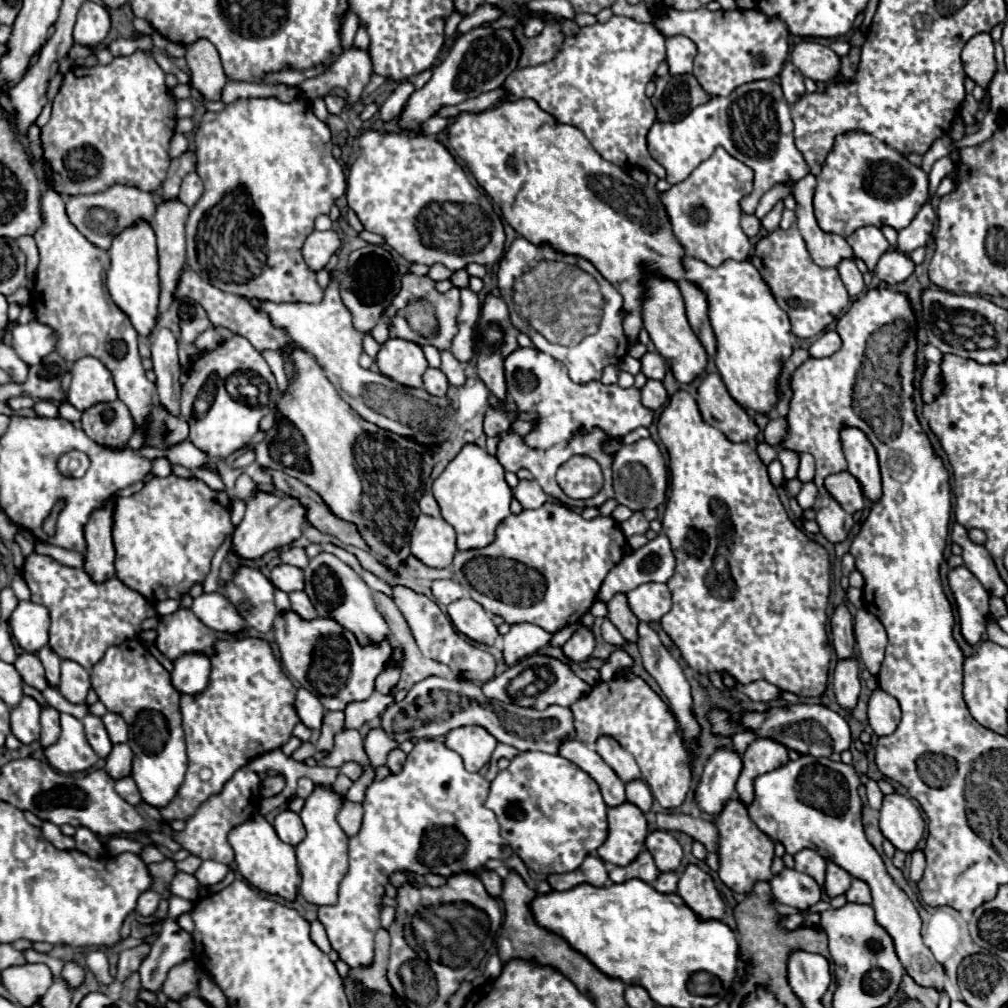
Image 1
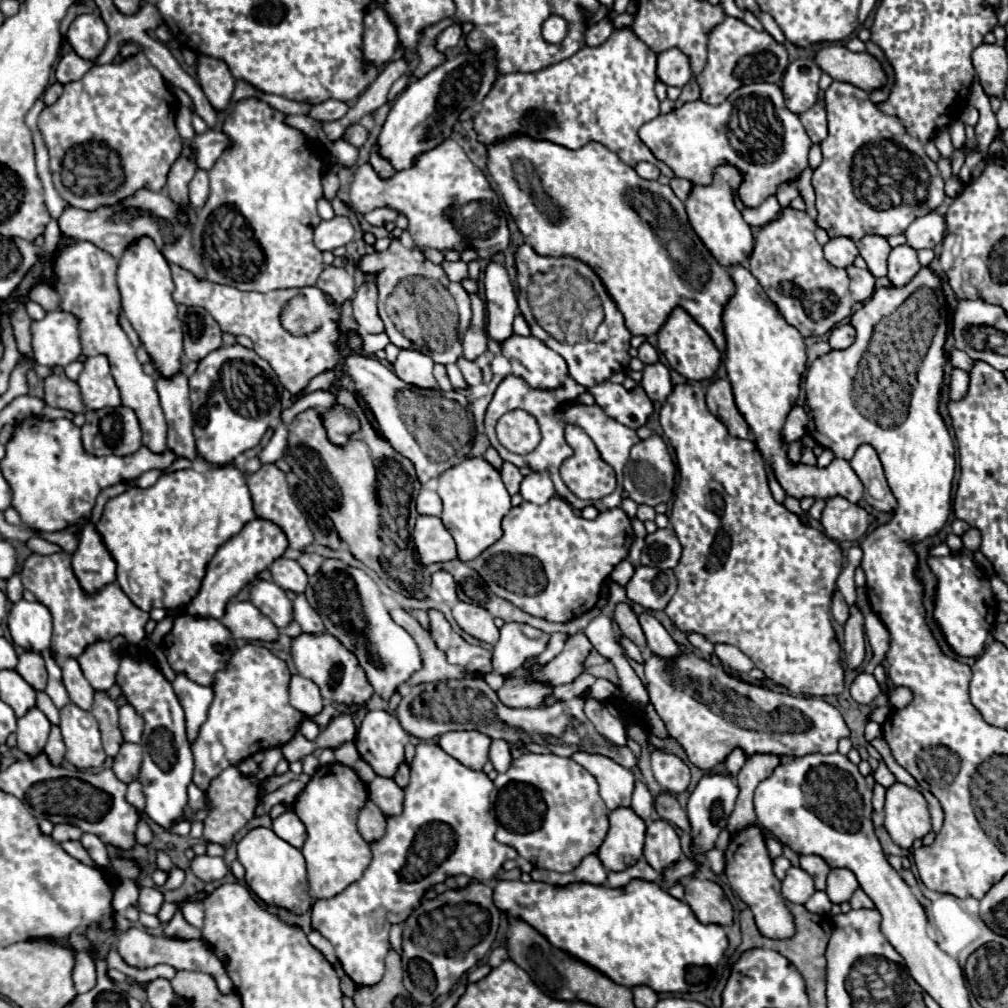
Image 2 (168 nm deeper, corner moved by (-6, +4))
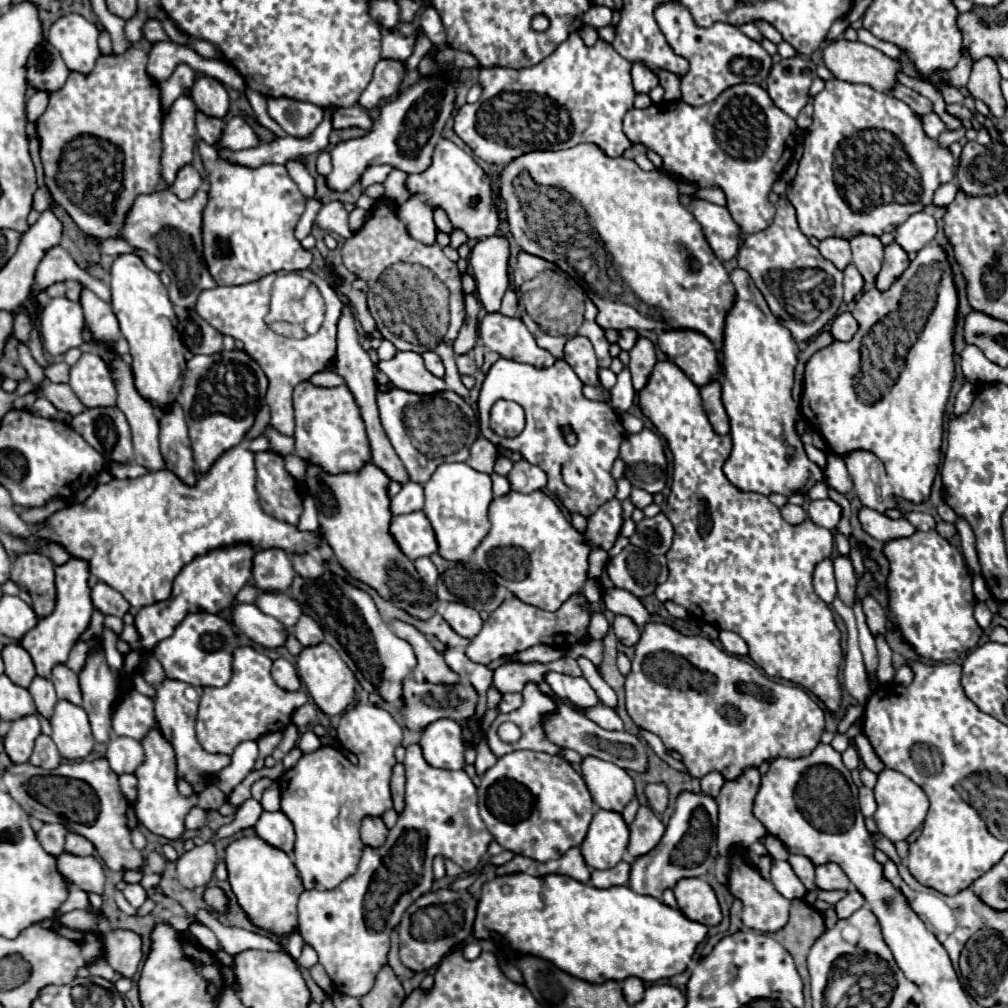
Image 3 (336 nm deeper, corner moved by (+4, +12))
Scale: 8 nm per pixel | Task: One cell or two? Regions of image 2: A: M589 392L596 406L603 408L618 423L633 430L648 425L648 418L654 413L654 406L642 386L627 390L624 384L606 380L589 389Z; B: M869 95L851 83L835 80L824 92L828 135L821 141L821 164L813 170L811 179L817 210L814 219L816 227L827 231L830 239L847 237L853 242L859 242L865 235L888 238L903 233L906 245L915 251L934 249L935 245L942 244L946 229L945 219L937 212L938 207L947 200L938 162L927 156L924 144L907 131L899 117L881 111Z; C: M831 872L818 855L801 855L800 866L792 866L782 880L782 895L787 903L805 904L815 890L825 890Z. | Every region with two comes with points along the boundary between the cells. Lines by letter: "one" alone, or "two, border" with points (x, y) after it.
A: one
B: two, border (936, 210), (931, 210), (917, 217), (906, 228), (904, 234)
C: two, border (799, 868), (802, 868), (811, 877), (816, 889)

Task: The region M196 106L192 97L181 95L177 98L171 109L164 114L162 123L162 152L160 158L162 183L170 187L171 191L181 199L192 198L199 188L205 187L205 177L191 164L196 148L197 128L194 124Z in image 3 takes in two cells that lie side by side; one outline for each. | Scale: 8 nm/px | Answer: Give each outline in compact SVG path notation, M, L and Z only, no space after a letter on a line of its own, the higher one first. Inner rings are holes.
M186 95L177 98L171 109L164 114L160 165L165 187L173 185L180 169L192 162L198 138L194 124L195 114L195 103L191 96Z
M189 164L185 165L185 167L177 173L175 183L170 185L171 191L173 191L177 197L183 200L192 198L199 188L205 187L205 177L197 170L198 169L193 167L192 164Z

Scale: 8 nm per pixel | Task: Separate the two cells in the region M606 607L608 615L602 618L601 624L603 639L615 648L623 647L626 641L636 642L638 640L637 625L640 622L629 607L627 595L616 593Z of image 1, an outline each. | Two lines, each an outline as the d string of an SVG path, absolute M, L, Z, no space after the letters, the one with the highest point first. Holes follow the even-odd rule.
M616 593L606 604L608 609L607 618L619 629L626 641L636 642L638 640L637 625L639 620L629 607L627 595L625 593Z
M607 617L602 618L601 632L603 639L610 645L615 646L615 648L623 647L626 643L626 639L623 638L619 629Z

